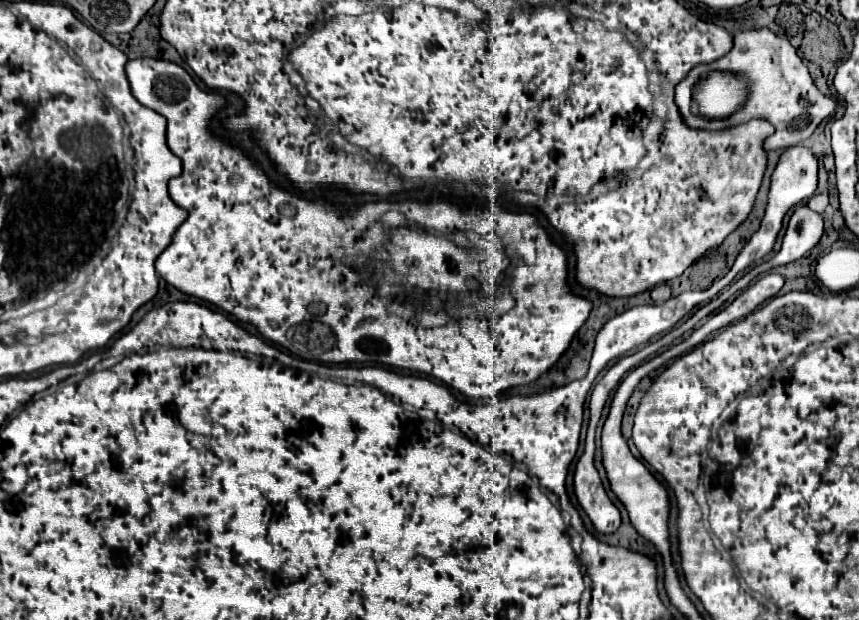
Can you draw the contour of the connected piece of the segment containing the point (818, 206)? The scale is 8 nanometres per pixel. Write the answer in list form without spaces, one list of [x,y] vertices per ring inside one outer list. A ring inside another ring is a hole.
[[[815,194],[815,196],[807,202],[807,206],[809,206],[813,212],[819,212],[819,214],[823,214],[823,212],[825,212],[827,204],[829,204],[827,194]]]

